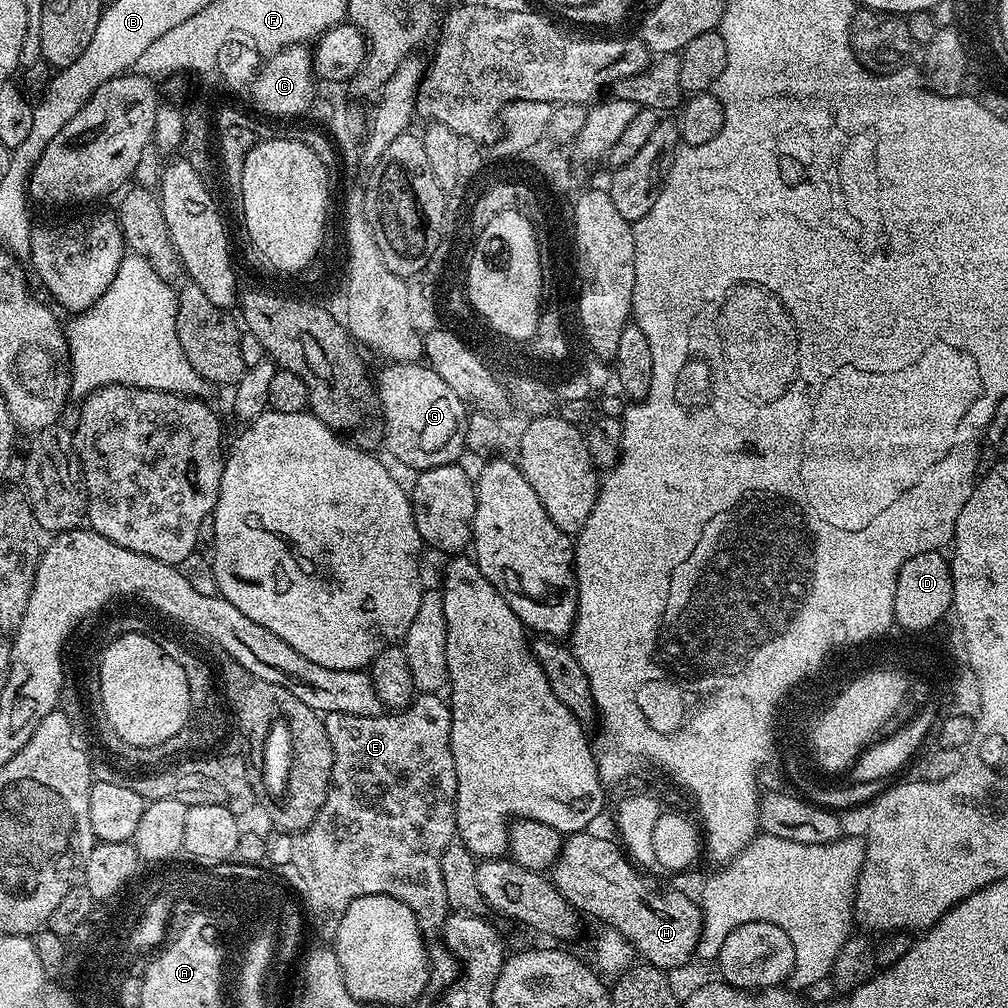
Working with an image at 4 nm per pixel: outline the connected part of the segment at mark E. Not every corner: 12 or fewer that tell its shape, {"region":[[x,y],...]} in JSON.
{"region":[[452,710],[323,717],[318,818],[280,856],[328,942],[457,839]]}

